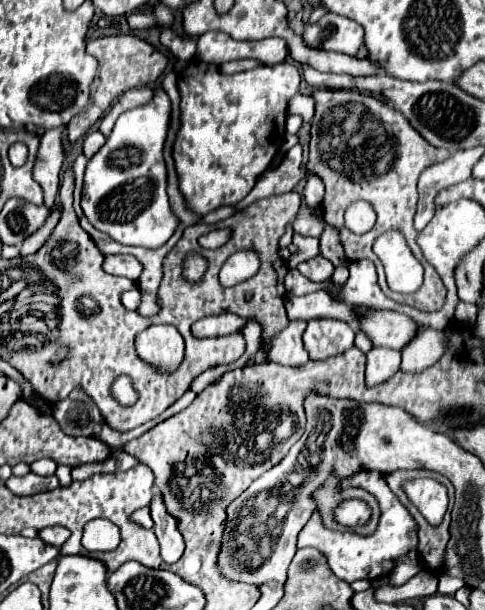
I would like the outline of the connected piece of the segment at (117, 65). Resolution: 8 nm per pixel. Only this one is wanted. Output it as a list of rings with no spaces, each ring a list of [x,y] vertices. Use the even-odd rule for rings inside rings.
[[[133,35],[107,36],[89,41],[87,53],[99,61],[101,83],[113,83],[113,91],[119,91],[119,95],[127,89],[153,83],[167,67],[166,53],[155,51],[149,43]]]

